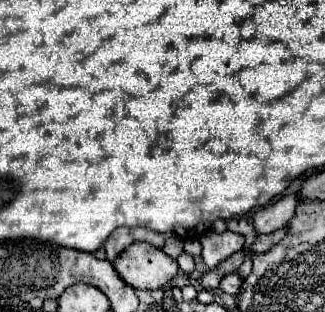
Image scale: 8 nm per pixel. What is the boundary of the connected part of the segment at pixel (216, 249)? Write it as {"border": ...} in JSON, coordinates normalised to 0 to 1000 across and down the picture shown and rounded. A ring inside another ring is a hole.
{"border":[[[637,740],[618,760],[618,785],[625,785],[625,811],[618,811],[625,837],[637,843],[643,862],[662,862],[680,837],[748,798],[754,753],[729,753],[711,740],[668,753],[662,740]]]}

